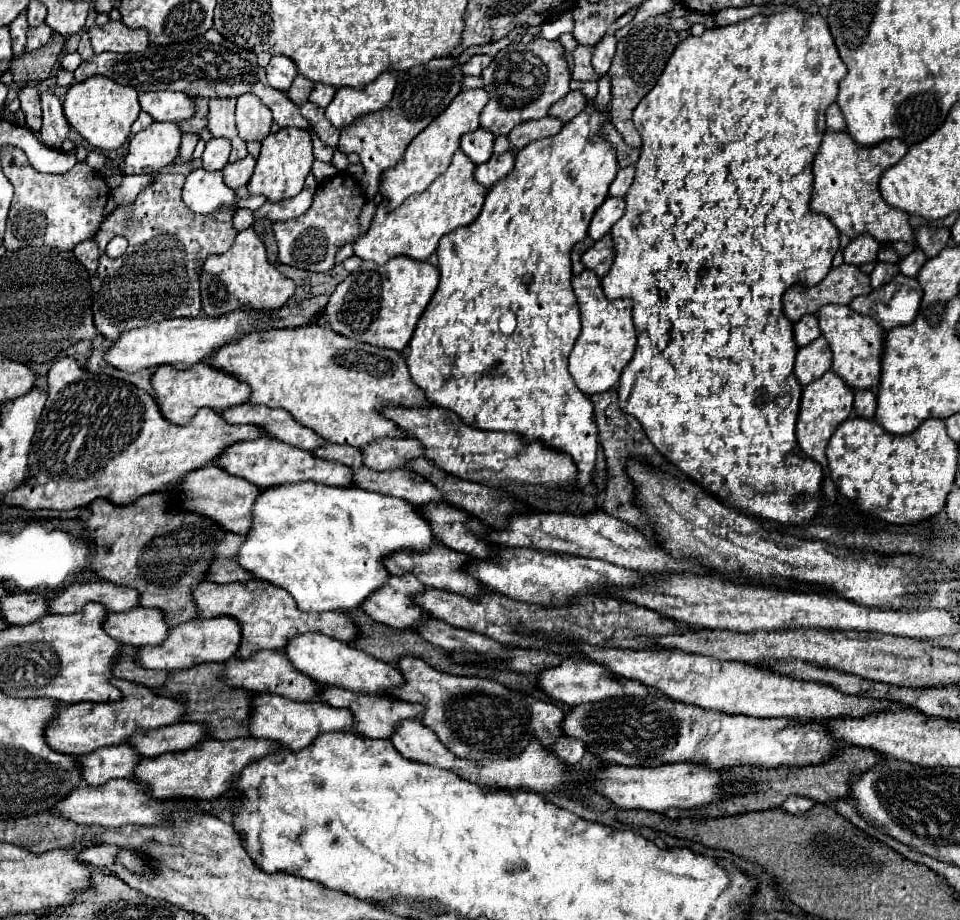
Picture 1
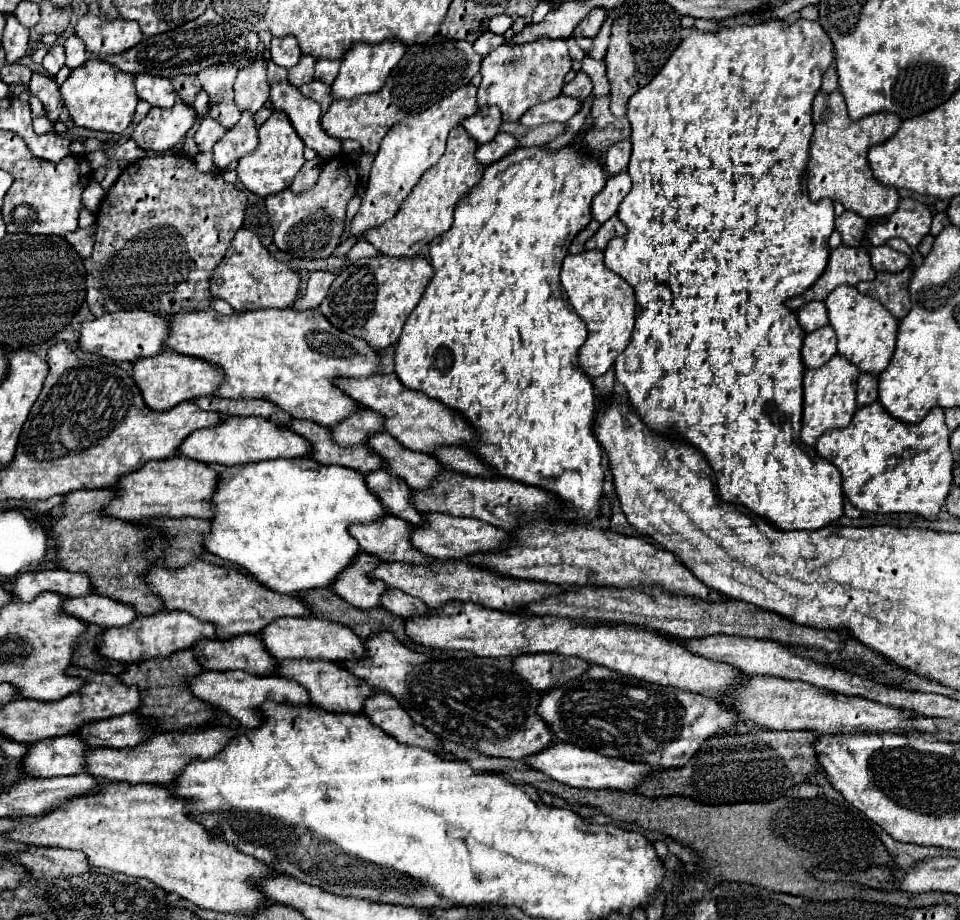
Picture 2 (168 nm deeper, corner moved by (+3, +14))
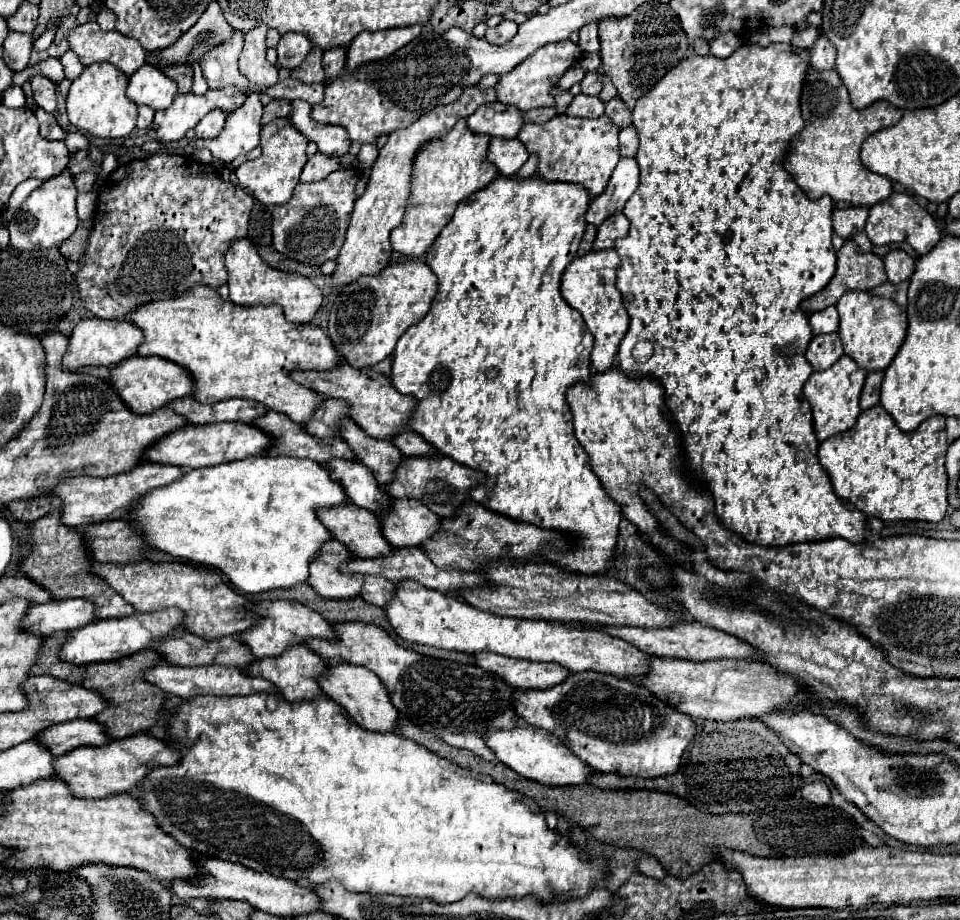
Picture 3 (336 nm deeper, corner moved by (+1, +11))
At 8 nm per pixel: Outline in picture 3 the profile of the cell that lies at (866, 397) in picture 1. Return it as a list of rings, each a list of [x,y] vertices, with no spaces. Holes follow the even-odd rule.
[[[874,371],[874,373],[866,375],[866,383],[864,383],[862,397],[860,397],[860,407],[862,409],[870,409],[870,407],[878,405],[882,379],[884,379],[884,371]]]

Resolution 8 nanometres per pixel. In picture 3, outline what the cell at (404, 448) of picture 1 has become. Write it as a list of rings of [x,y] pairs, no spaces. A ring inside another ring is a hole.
[[[322,397],[320,407],[312,413],[310,421],[304,423],[302,427],[314,437],[330,437],[330,435],[338,435],[342,417],[348,417],[348,403],[344,403],[342,399]]]

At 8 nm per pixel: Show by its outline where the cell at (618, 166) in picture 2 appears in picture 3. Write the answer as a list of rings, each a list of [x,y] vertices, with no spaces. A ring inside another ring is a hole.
[[[632,125],[622,127],[620,129],[620,155],[622,157],[636,155],[636,149],[638,149],[638,131]]]

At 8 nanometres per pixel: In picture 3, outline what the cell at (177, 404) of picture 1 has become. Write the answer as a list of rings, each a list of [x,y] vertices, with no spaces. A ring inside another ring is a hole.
[[[138,355],[128,357],[116,367],[112,367],[108,383],[116,389],[120,399],[124,399],[128,403],[126,407],[130,407],[134,413],[156,411],[174,399],[188,397],[190,391],[194,391],[190,375],[186,375],[186,371],[182,371],[176,363],[162,361],[160,357],[138,357]]]

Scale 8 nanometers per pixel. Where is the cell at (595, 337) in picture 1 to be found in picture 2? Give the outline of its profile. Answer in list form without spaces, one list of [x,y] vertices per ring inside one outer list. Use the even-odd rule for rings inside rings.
[[[586,250],[576,256],[568,254],[562,262],[560,282],[576,314],[588,326],[588,340],[584,342],[584,346],[580,346],[578,364],[580,368],[584,368],[586,376],[590,378],[602,376],[630,342],[630,336],[634,330],[634,312],[636,312],[634,290],[624,278],[604,268],[602,250]]]

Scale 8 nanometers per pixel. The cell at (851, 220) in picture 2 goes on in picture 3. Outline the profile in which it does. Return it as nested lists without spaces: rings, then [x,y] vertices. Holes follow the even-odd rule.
[[[848,207],[832,211],[832,227],[842,239],[850,239],[854,231],[862,231],[868,217],[868,207]]]

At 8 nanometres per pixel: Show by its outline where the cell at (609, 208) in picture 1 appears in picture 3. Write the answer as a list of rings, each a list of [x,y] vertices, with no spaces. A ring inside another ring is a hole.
[[[622,157],[610,177],[606,191],[590,203],[586,211],[586,223],[592,223],[598,227],[606,217],[622,213],[626,201],[632,197],[632,193],[638,187],[638,177],[640,177],[640,171],[638,171],[636,159]]]

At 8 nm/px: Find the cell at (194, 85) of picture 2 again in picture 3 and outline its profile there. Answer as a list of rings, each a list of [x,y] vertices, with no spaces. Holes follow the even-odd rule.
[[[166,65],[162,71],[176,81],[178,93],[188,93],[192,89],[192,69],[190,65]]]

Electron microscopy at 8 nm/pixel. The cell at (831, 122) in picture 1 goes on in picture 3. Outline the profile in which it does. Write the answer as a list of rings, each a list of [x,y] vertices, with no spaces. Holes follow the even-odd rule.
[[[820,35],[818,41],[810,47],[810,63],[814,69],[834,69],[834,59],[836,59],[836,49],[834,45]]]

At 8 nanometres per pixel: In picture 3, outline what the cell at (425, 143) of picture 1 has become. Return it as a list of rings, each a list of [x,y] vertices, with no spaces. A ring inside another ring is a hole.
[[[472,85],[472,87],[466,87],[454,103],[436,107],[434,111],[422,115],[422,119],[418,119],[410,127],[390,133],[386,145],[380,149],[380,155],[372,167],[366,191],[362,193],[362,197],[356,199],[354,211],[350,215],[346,241],[336,257],[336,269],[332,273],[332,289],[334,291],[360,279],[362,275],[378,275],[384,267],[388,267],[390,255],[392,255],[390,231],[400,225],[400,221],[404,217],[406,199],[410,193],[412,155],[416,155],[416,151],[422,143],[426,143],[432,137],[442,137],[446,131],[450,131],[454,127],[454,123],[458,119],[470,117],[482,103],[490,103],[490,101],[496,101],[494,87],[480,89],[480,87]]]

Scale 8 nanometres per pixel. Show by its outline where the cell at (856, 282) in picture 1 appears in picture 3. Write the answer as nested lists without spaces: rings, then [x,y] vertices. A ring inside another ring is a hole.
[[[846,239],[842,249],[838,251],[838,269],[836,275],[832,277],[832,281],[814,297],[806,299],[800,303],[800,309],[806,311],[806,315],[812,315],[816,311],[822,311],[824,307],[836,305],[836,301],[846,293],[846,291],[872,291],[874,287],[882,285],[886,281],[886,271],[884,271],[884,263],[878,255],[874,253],[864,253],[852,239]]]

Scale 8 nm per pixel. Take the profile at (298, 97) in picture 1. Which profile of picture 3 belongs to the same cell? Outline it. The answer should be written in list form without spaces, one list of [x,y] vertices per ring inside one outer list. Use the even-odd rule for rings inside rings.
[[[312,47],[308,57],[302,61],[300,67],[292,69],[292,77],[302,83],[324,83],[324,69],[322,69],[322,49]]]

